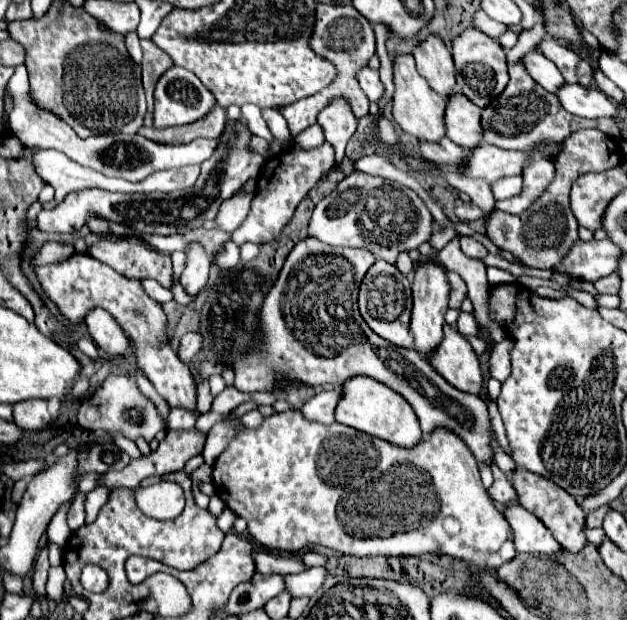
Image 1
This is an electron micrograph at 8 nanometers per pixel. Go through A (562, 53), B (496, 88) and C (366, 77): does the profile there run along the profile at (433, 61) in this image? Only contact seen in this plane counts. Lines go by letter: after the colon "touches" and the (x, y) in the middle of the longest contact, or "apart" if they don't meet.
A: apart
B: touches (454, 67)
C: apart

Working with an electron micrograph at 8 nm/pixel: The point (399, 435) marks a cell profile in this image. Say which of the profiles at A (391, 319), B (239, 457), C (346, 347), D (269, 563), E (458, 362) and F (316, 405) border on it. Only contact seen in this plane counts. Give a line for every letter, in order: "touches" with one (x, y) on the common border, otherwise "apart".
A: apart
B: touches (378, 436)
C: touches (393, 390)
D: apart
E: apart
F: touches (336, 404)

